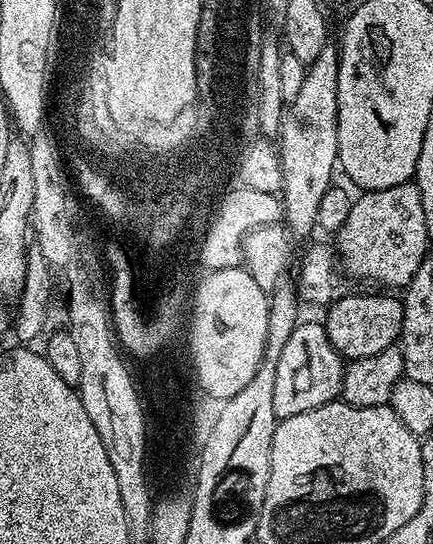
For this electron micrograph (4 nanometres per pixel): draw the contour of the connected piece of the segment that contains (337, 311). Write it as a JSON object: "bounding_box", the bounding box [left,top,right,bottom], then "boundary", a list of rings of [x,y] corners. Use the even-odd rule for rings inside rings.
{"bounding_box":[325,293,403,360],"boundary":[[[348,293],[326,308],[326,311],[328,310],[327,319],[325,318],[327,336],[333,349],[337,349],[337,353],[343,356],[344,360],[373,357],[377,353],[381,353],[381,349],[389,349],[399,343],[399,334],[403,328],[403,300],[396,296],[394,299],[391,296],[394,294],[391,293],[383,294],[387,295],[354,295],[354,293]]]}

